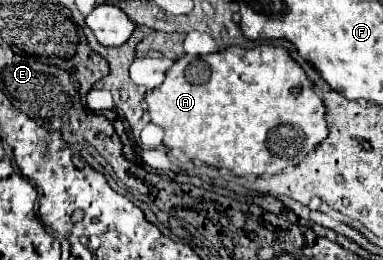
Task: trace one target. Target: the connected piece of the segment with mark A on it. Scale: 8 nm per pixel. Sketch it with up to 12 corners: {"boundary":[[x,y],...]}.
{"boundary":[[284,46],[178,58],[164,146],[278,174],[328,136]]}

